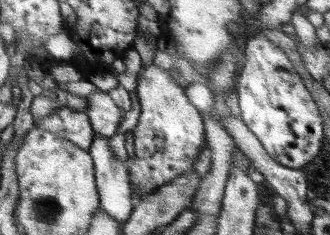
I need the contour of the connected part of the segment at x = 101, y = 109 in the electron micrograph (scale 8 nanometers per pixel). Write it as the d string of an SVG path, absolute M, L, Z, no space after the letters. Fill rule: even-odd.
M96 87L96 90L86 97L84 106L88 107L85 114L92 121L94 135L110 138L117 133L125 111L116 105L107 91Z

